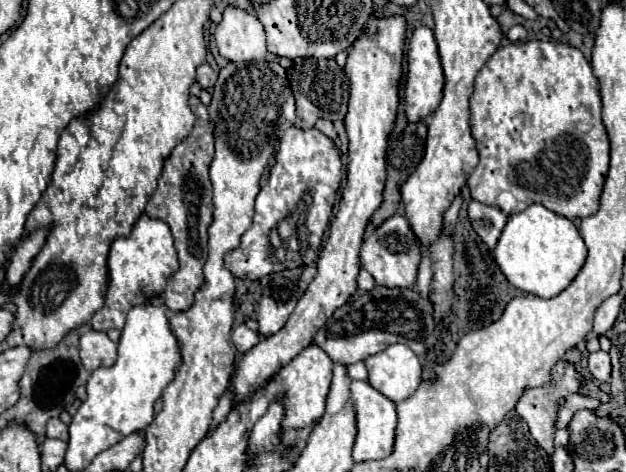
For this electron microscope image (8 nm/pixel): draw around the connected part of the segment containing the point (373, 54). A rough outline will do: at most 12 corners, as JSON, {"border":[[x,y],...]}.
{"border":[[406,18],[350,46],[348,180],[318,272],[286,326],[248,350],[234,402],[312,344],[356,292],[382,202]]}

